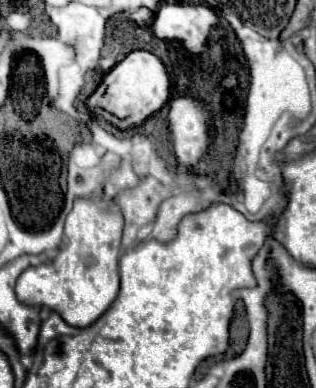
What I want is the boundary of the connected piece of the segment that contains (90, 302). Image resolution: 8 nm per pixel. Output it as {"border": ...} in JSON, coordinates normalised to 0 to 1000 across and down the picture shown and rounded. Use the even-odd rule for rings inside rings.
{"border":[[[241,513],[209,580],[278,580],[272,590],[215,590],[215,611],[190,637],[190,657],[139,683],[89,688],[51,724],[51,765],[76,786],[152,791],[190,807],[228,843],[278,843],[329,796],[354,786],[380,745],[373,668],[386,616],[386,549],[361,523],[329,528],[323,513]]]}

